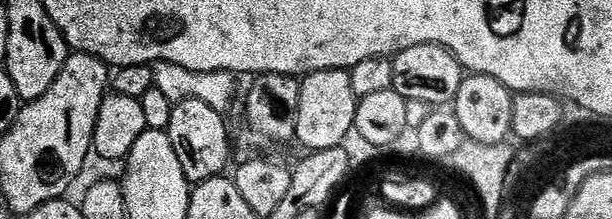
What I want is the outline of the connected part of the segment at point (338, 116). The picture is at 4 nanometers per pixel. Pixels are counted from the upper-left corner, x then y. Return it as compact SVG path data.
M321 70L302 78L299 101L299 121L296 122L296 142L302 144L308 152L342 146L345 137L353 131L355 113L357 112L357 98L351 86L348 70Z

